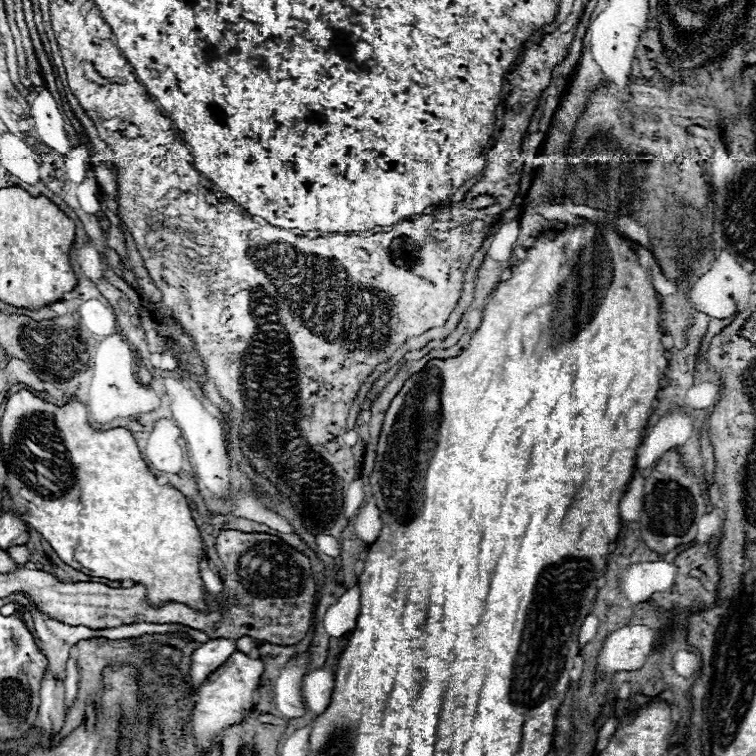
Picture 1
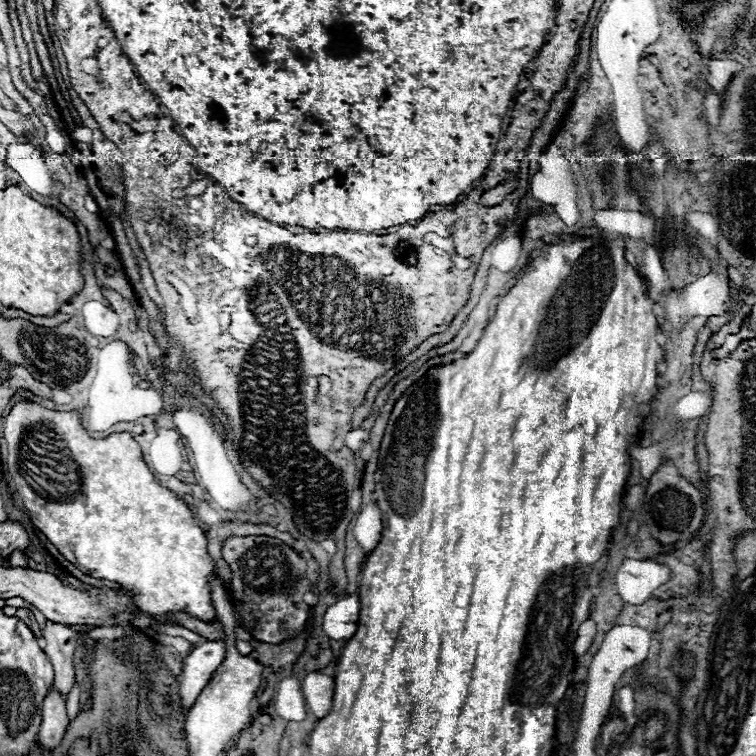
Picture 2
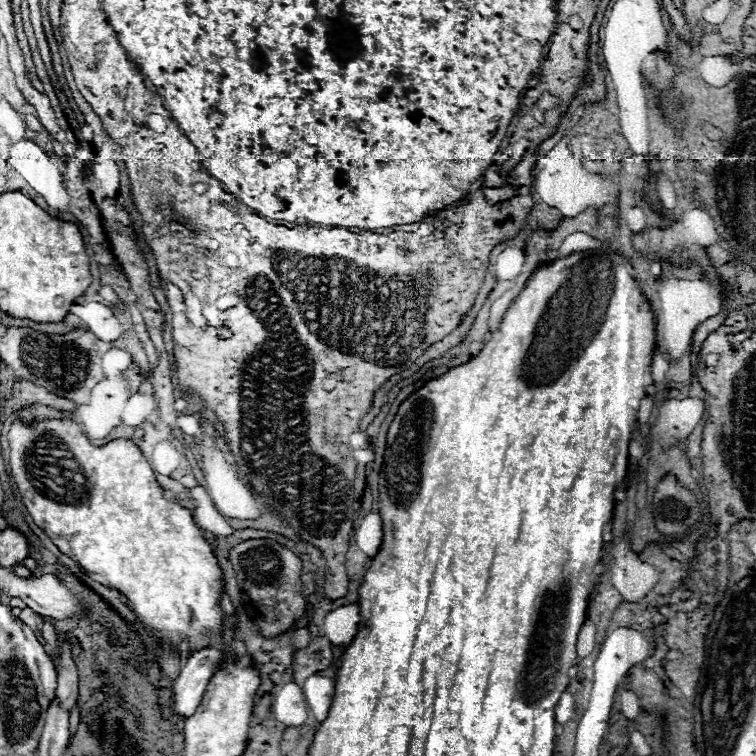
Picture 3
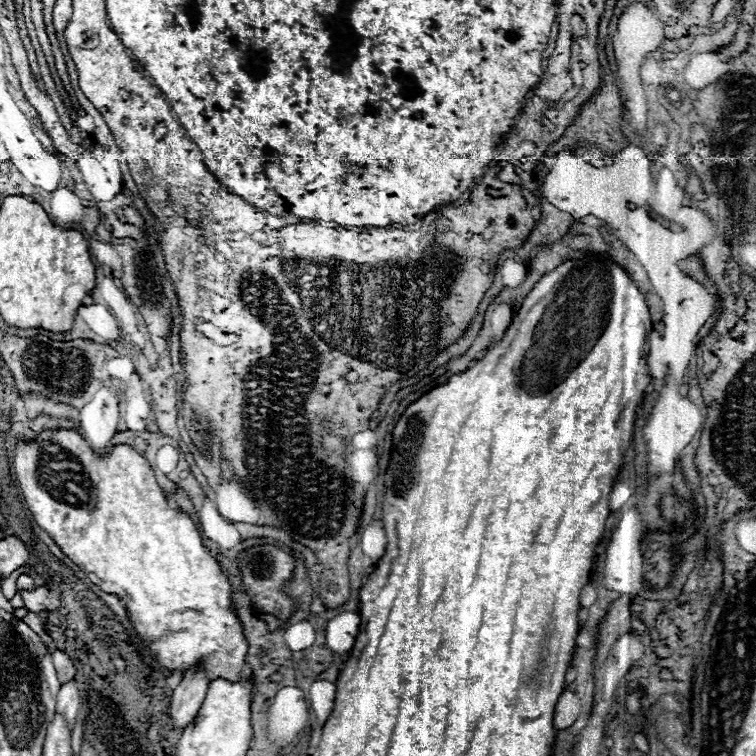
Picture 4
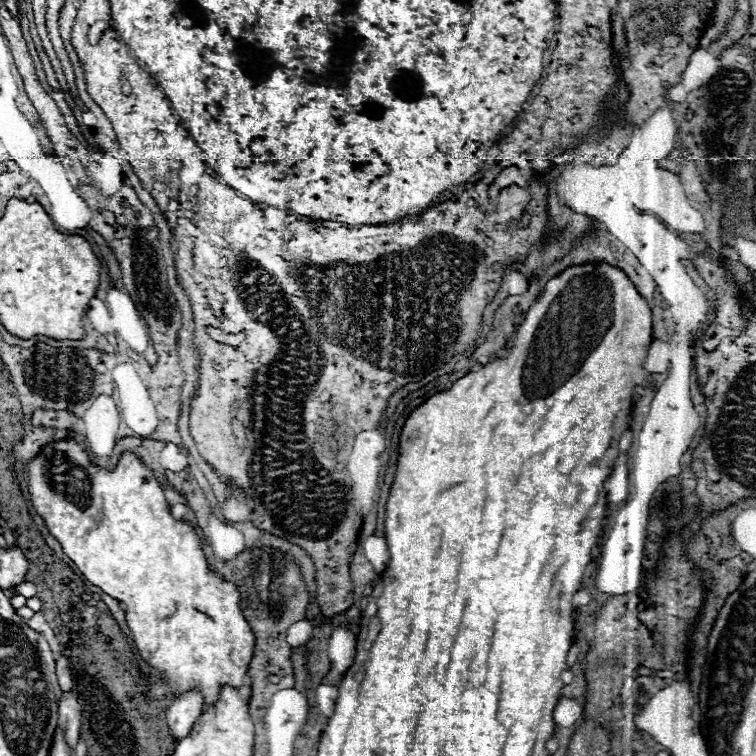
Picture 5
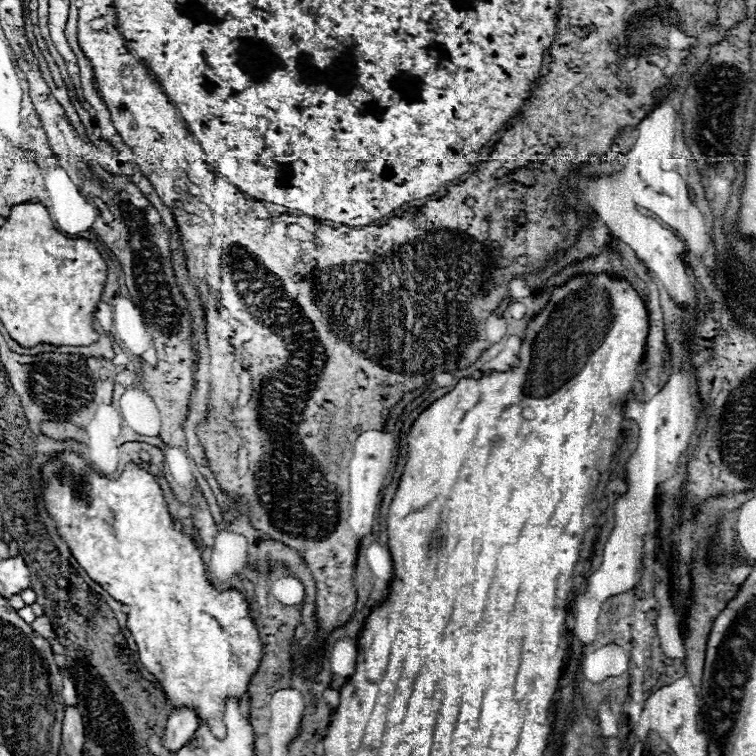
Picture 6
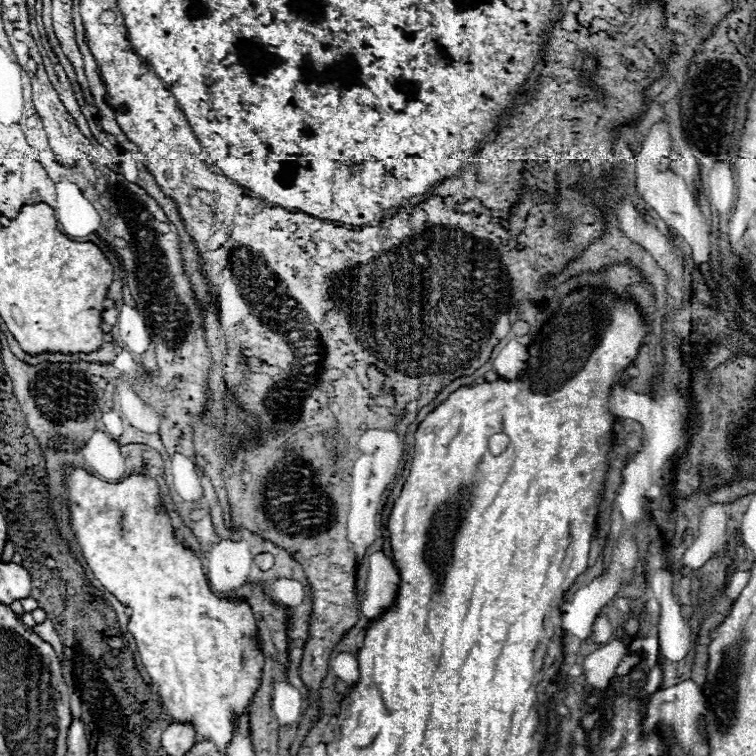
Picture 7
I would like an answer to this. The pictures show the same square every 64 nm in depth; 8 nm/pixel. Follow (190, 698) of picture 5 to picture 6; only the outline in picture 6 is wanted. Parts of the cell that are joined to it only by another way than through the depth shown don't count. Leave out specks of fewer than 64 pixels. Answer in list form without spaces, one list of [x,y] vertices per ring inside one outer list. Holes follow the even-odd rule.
[[[184,706],[180,710],[172,710],[168,716],[168,726],[166,726],[166,734],[164,734],[164,746],[172,752],[178,752],[178,748],[182,748],[182,744],[190,742],[196,728],[198,728],[198,714]]]

